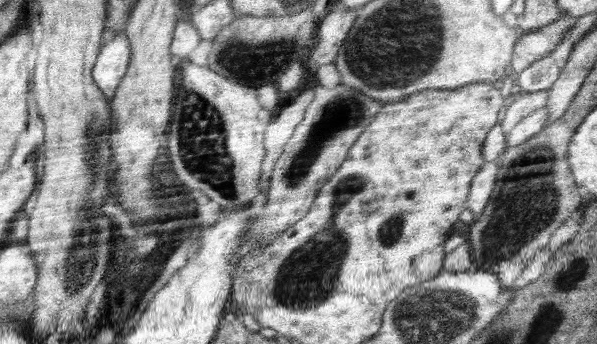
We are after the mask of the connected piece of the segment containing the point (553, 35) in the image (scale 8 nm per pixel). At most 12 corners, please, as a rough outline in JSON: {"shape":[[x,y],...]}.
{"shape":[[568,19],[524,33],[513,51],[514,74],[550,54]]}

